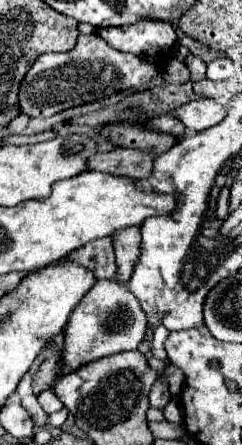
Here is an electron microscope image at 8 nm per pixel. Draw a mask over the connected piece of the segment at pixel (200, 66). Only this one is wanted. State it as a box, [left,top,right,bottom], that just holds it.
[184,55,206,81]

